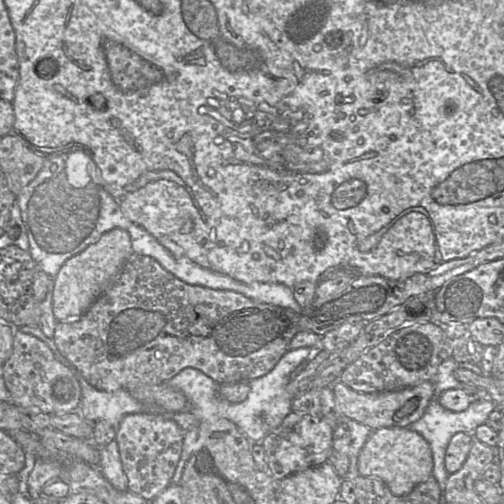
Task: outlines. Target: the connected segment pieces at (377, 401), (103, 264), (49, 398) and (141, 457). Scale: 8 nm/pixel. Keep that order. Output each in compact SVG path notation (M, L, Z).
M337 381L332 386L338 412L343 419L352 419L372 430L384 427L409 427L419 420L434 394L433 381L423 381L417 385L390 392L362 393Z
M115 228L103 234L96 243L69 258L54 278L52 309L58 322L71 321L83 315L107 289L133 253L129 233Z
M15 329L12 354L2 368L5 386L14 404L26 408L37 408L50 416L77 411L81 399L78 380L38 338Z
M133 413L122 418L116 428L115 441L129 491L152 501L171 484L181 457L184 432L163 414Z

